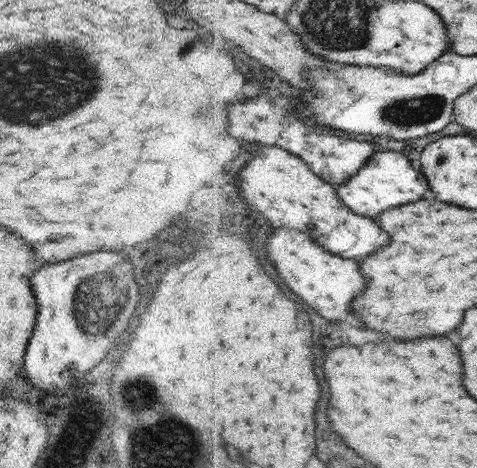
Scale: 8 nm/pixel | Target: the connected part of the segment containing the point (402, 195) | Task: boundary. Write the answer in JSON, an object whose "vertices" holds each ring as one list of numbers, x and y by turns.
{"vertices":[[400,152,374,153,355,177,337,187,338,196,350,210,354,210,354,214,372,218,377,218,382,212,394,207,415,203,432,196,430,182,424,170,418,170,410,158]]}

